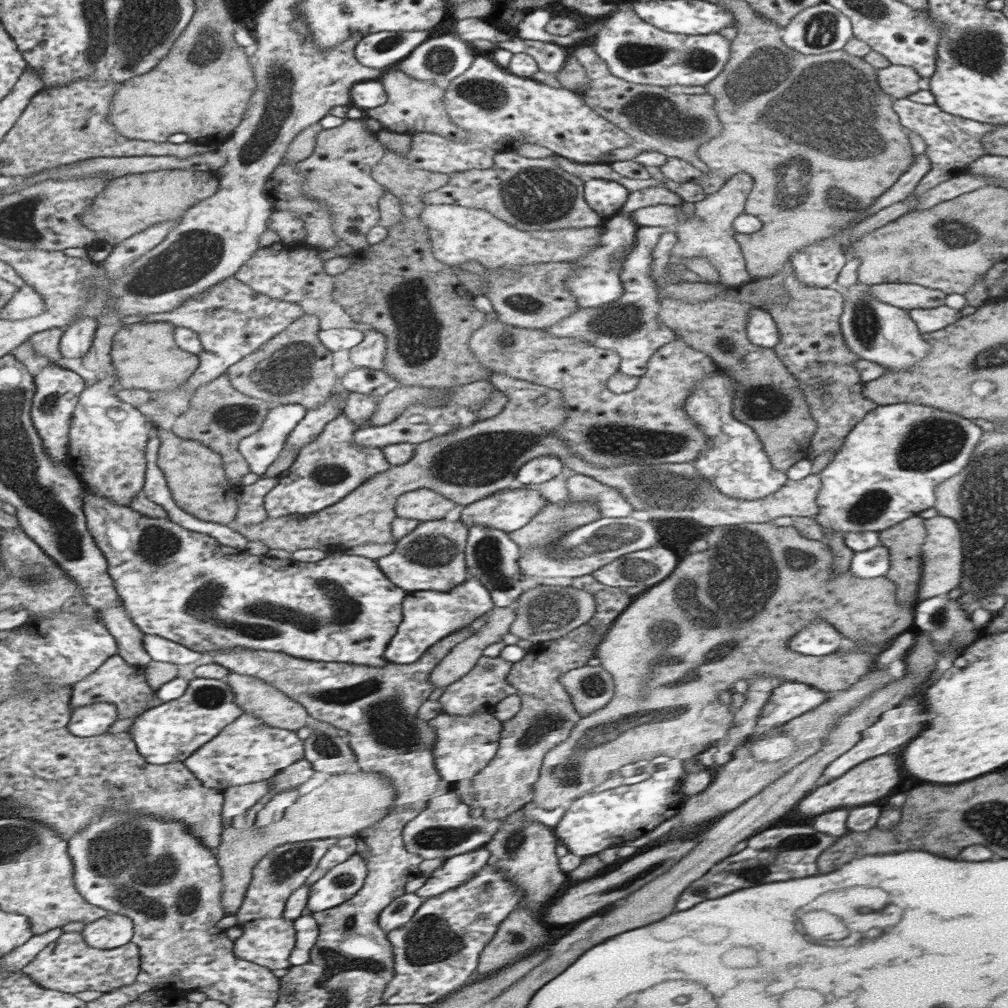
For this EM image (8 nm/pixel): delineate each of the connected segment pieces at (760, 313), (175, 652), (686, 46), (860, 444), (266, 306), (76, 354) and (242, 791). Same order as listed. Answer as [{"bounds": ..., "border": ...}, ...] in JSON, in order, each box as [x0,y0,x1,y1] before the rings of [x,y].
[{"bounds":[746,309,781,348],"border":[[[750,309],[746,332],[752,344],[775,348],[781,342],[781,330],[776,318],[764,309]]]},{"bounds":[145,634,204,665],"border":[[[146,634],[145,642],[148,652],[153,656],[153,660],[160,662],[170,662],[176,665],[192,664],[192,662],[198,662],[204,656],[202,652],[196,652],[188,646],[163,636]]]},{"bounds":[591,3,731,87],"border":[[[632,3],[617,4],[617,10],[605,18],[604,26],[591,40],[594,40],[592,48],[596,50],[597,56],[606,62],[614,76],[634,84],[656,87],[705,86],[721,74],[730,58],[731,42],[719,33],[683,35],[660,30],[649,21],[643,21],[637,12],[634,12]]]},{"bounds":[813,404,983,537],"border":[[[922,404],[877,406],[850,432],[845,446],[834,452],[830,462],[820,470],[822,488],[816,499],[821,510],[813,518],[820,524],[824,537],[835,533],[880,533],[895,524],[935,506],[936,486],[956,476],[970,464],[972,452],[983,430],[973,420]]]},{"bounds":[142,277,309,392],"border":[[[230,277],[214,287],[214,290],[188,300],[178,310],[149,314],[142,323],[171,322],[175,326],[192,328],[201,333],[205,344],[205,350],[200,356],[201,367],[188,382],[190,390],[196,392],[200,387],[209,385],[214,379],[228,373],[231,367],[260,350],[270,339],[276,338],[306,314],[309,313],[300,303],[262,294],[238,278]]]},{"bounds":[62,317,99,359],"border":[[[80,317],[67,329],[62,340],[64,357],[82,359],[89,354],[97,338],[99,319],[96,317]]]},{"bounds":[225,780,273,827],"border":[[[264,780],[258,783],[233,786],[225,793],[225,827],[232,825],[232,818],[248,812],[254,804],[258,804],[272,789],[273,780]]]}]

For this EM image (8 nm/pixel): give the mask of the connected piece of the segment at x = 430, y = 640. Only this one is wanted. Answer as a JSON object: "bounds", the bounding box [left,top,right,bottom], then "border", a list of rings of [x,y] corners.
{"bounds":[384,577,494,664],"border":[[[476,577],[462,583],[461,586],[454,587],[446,592],[412,592],[410,596],[404,598],[402,603],[402,621],[398,625],[398,632],[392,638],[392,644],[388,644],[384,650],[384,658],[388,662],[398,664],[416,663],[432,644],[438,640],[464,628],[470,623],[487,614],[494,607],[492,601],[492,591],[485,588]]]}

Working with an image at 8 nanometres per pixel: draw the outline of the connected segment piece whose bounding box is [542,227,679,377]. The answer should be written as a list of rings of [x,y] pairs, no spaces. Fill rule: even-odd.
[[[664,227],[638,229],[637,246],[628,253],[622,264],[620,279],[625,287],[625,294],[620,299],[596,308],[579,307],[568,319],[563,319],[554,326],[542,328],[542,330],[556,337],[574,337],[594,346],[619,352],[620,372],[635,377],[644,375],[653,355],[666,344],[679,338],[672,328],[664,326],[664,322],[660,322],[658,326],[656,288],[654,288],[654,282],[648,278],[648,274],[652,275],[652,252],[660,241],[661,235],[667,231],[668,228]]]

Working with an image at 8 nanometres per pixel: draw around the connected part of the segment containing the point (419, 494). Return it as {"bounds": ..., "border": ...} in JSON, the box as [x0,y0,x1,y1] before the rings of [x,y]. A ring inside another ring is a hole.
{"bounds":[396,488,457,521],"border":[[[420,488],[400,496],[396,506],[396,517],[426,521],[444,519],[457,504],[434,489]]]}

